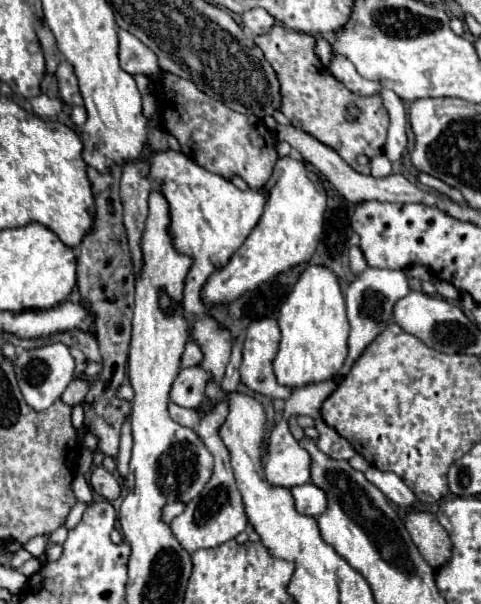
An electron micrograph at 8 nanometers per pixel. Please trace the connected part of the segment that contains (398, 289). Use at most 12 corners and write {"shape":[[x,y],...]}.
{"shape":[[362,271],[346,291],[352,363],[392,321],[410,293],[404,271]]}

